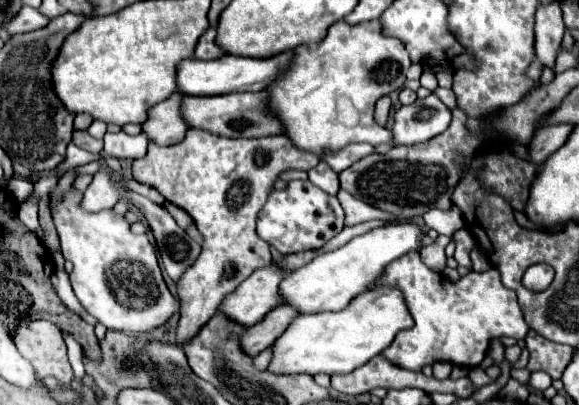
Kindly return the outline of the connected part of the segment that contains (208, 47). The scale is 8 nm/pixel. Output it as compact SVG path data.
M208 28L204 34L202 34L202 38L200 38L200 42L198 42L198 46L196 46L196 58L198 60L216 60L216 58L222 58L226 52L216 44L216 30L214 28Z

